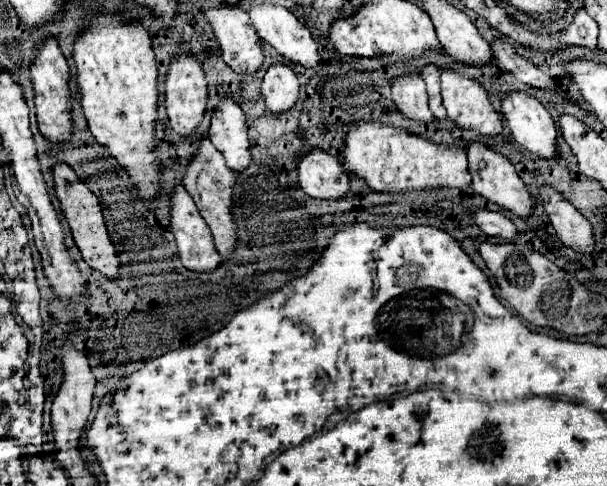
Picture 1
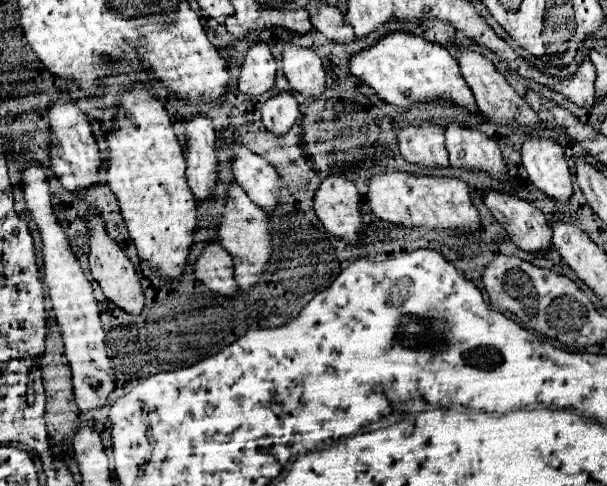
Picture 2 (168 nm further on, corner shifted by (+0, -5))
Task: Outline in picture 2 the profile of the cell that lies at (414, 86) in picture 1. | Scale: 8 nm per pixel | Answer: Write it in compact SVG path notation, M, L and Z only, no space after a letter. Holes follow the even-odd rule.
M426 122L422 128L398 128L398 148L406 162L424 168L446 168L448 152L444 146L444 128Z

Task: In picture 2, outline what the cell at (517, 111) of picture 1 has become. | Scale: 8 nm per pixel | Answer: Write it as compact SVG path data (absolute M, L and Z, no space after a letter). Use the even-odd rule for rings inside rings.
M530 136L522 146L522 164L528 180L556 202L572 198L572 176L564 158L564 150L552 142Z

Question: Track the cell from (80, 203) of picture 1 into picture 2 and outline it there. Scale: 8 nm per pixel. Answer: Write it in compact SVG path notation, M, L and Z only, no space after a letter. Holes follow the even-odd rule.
M92 212L90 216L84 218L84 222L92 230L92 238L90 238L90 268L92 268L94 280L100 284L102 292L106 294L106 298L110 302L114 302L120 310L138 316L142 312L142 308L144 308L144 292L142 292L142 286L140 286L140 280L138 280L138 274L136 274L132 262L126 258L124 250L108 236L108 232L104 228L104 222L102 222L102 218L98 214Z

